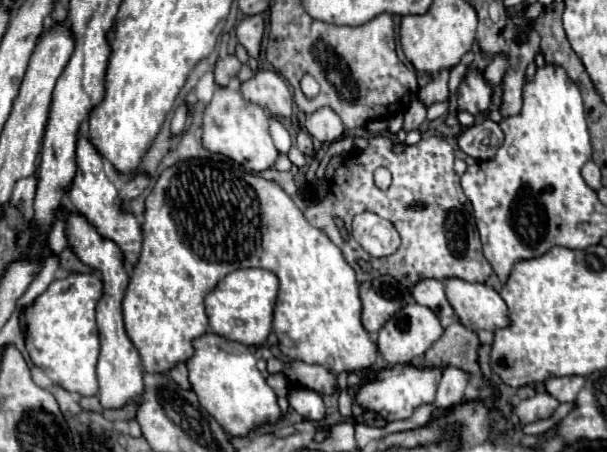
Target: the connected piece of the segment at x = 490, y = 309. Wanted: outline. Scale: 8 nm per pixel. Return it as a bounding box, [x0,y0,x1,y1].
[445,278,509,330]

